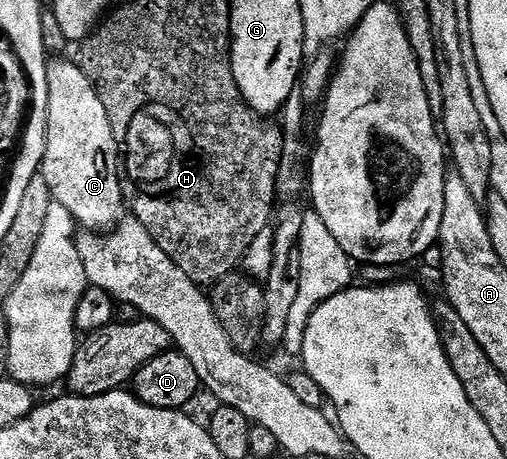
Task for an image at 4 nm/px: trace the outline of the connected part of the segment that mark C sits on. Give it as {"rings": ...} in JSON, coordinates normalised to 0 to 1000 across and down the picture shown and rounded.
{"rings":[[[132,124],[95,135],[93,200],[93,314],[81,377],[97,394],[103,436],[128,447],[158,497],[209,508],[247,468],[239,322],[227,305],[215,246],[207,246],[207,229],[199,229],[199,211],[176,168],[168,168],[162,144],[138,137]]]}

